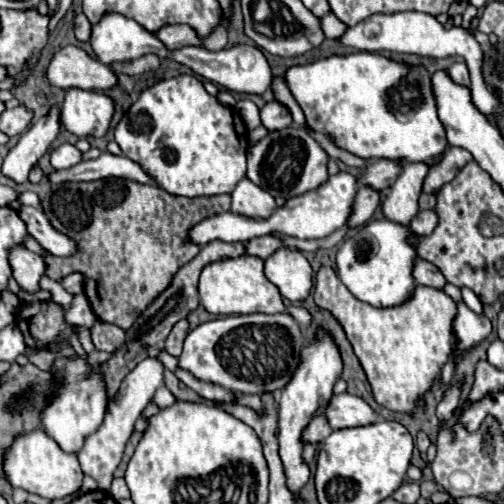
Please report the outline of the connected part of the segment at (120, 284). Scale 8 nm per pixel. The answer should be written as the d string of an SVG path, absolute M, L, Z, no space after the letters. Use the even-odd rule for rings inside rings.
M112 178L112 180L96 180L96 182L64 182L42 200L42 208L52 228L70 236L78 246L78 252L68 258L44 256L46 262L44 274L52 280L60 280L60 276L66 276L68 272L78 272L78 270L84 272L86 276L84 292L90 300L94 314L102 322L110 322L128 330L136 322L136 318L172 284L174 274L198 254L200 248L196 248L194 244L184 244L184 232L188 232L192 224L204 220L204 216L228 212L230 194L200 196L188 200L182 196L172 196L154 184L140 184L134 180Z

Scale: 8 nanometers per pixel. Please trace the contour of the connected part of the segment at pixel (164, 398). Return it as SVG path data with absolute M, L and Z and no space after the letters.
M160 386L160 388L156 390L156 394L154 394L154 402L156 402L160 408L168 408L168 406L172 406L176 400L178 400L178 398L176 398L166 386Z

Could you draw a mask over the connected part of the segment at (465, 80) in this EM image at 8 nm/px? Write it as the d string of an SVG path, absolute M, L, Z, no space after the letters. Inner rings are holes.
M456 62L456 64L452 64L450 68L448 68L448 76L452 78L452 82L456 82L456 84L460 84L460 86L468 86L470 84L470 76L468 76L468 68L466 68L466 64L464 62Z

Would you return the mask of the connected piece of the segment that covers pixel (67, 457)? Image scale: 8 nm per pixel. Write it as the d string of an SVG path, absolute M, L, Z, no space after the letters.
M42 428L18 434L14 438L12 446L4 452L4 476L12 488L24 488L50 500L78 492L84 478L76 454L64 452Z

